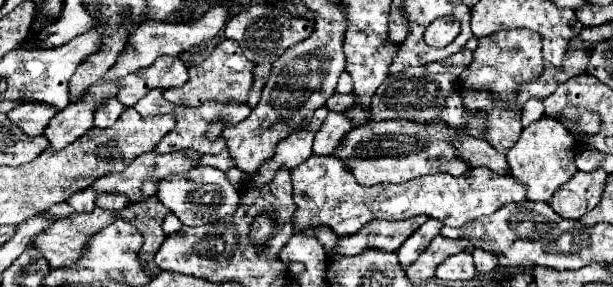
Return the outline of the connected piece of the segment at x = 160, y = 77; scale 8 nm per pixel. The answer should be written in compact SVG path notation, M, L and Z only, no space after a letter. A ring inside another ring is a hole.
M159 56L149 68L139 68L129 76L121 80L121 92L117 94L117 100L125 106L133 106L151 88L169 88L185 84L187 66L173 56Z

